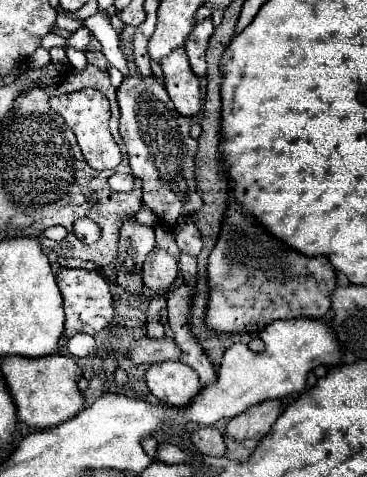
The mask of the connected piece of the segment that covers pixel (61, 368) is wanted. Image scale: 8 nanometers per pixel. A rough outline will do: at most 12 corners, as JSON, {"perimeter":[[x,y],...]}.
{"perimeter":[[4,357],[18,419],[56,427],[84,409],[74,357]]}

